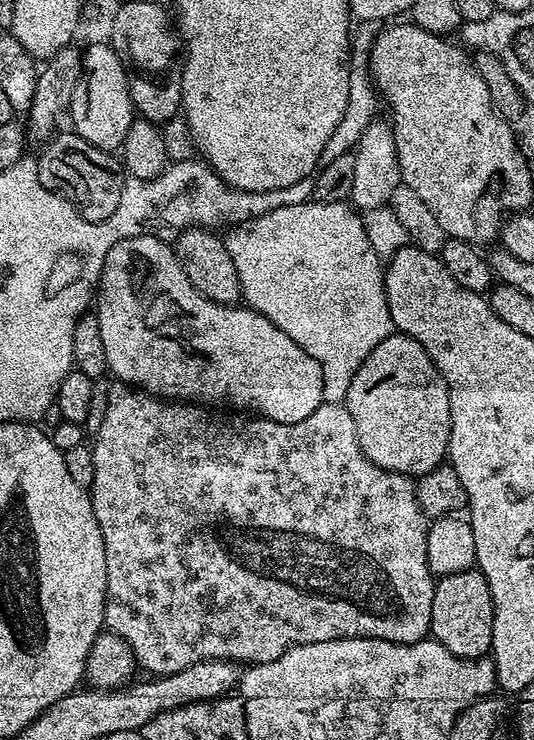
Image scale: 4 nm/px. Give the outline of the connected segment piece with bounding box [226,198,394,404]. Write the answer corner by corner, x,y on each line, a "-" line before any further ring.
313,198
307,204
282,206
282,210
270,210
270,214
250,218
250,222
235,225
228,234
226,243
230,250
230,258
234,262
234,270
238,270
238,282
243,303
258,314
270,318
270,322
274,322
274,326
278,330
282,330
282,334
294,338
294,342
298,342
298,346
302,346
302,350
306,354
310,354
310,358
314,358
314,362
318,362
318,366
322,370
324,403
344,404
346,394
350,390
350,382
354,382
354,374
358,374
358,366
362,366
362,362
366,362
366,358
370,358
370,350
374,350
374,346
378,346
378,342
382,342
394,332
384,293
385,265
382,263
381,256
374,250
374,246
370,246
370,238
366,238
366,226
358,215
357,209
344,202
324,203

